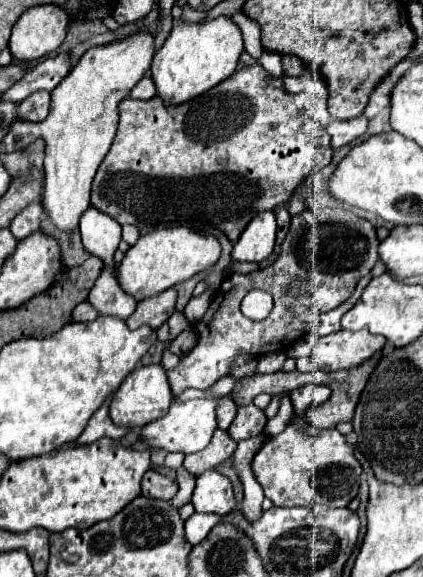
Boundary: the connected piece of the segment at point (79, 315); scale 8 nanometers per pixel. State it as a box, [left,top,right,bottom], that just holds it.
[73,302,99,322]

